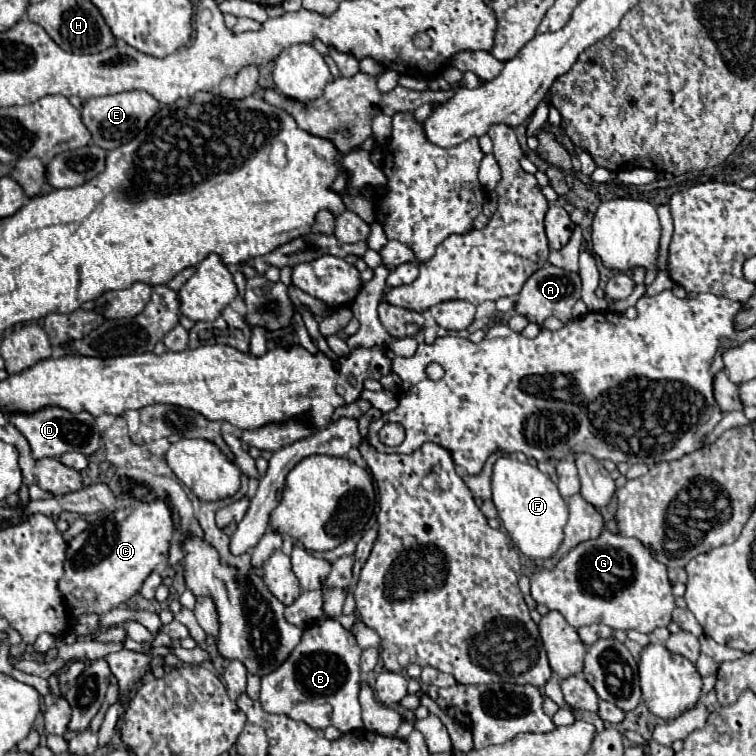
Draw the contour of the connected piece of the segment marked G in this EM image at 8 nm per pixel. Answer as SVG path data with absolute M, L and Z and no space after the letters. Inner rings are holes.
M603 529L599 537L583 541L567 551L553 569L539 569L531 575L531 591L537 603L547 605L549 609L559 611L569 625L575 629L583 625L591 625L595 621L609 625L611 629L629 631L635 629L639 633L653 633L657 627L667 627L671 623L671 613L675 609L675 597L671 591L671 581L667 575L667 567L655 559L653 551L645 547L635 537L621 537Z

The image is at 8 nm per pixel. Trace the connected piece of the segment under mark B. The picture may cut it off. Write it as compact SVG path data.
M317 619L305 627L301 643L289 661L261 679L261 705L267 713L283 713L295 721L305 721L315 729L329 725L341 733L363 729L361 705L357 699L361 671L361 649L355 637L333 619Z

